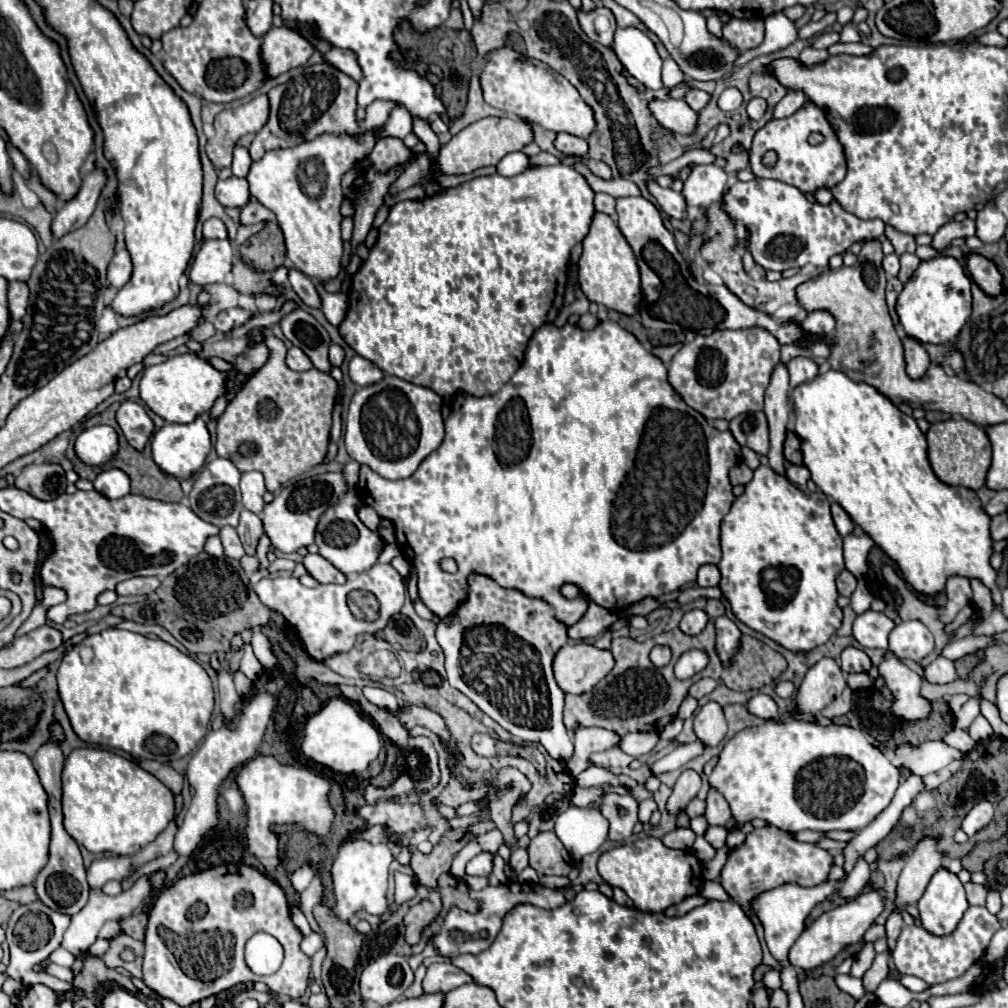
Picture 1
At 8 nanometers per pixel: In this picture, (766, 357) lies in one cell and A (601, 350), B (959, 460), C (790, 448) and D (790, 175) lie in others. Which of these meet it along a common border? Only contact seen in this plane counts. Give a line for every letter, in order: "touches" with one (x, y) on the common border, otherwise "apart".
A: touches (683, 399)
B: apart
C: apart
D: apart

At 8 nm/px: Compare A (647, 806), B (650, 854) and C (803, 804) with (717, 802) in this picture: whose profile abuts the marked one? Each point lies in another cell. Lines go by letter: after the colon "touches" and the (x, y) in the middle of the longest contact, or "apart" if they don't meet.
A: apart
B: apart
C: touches (724, 797)

